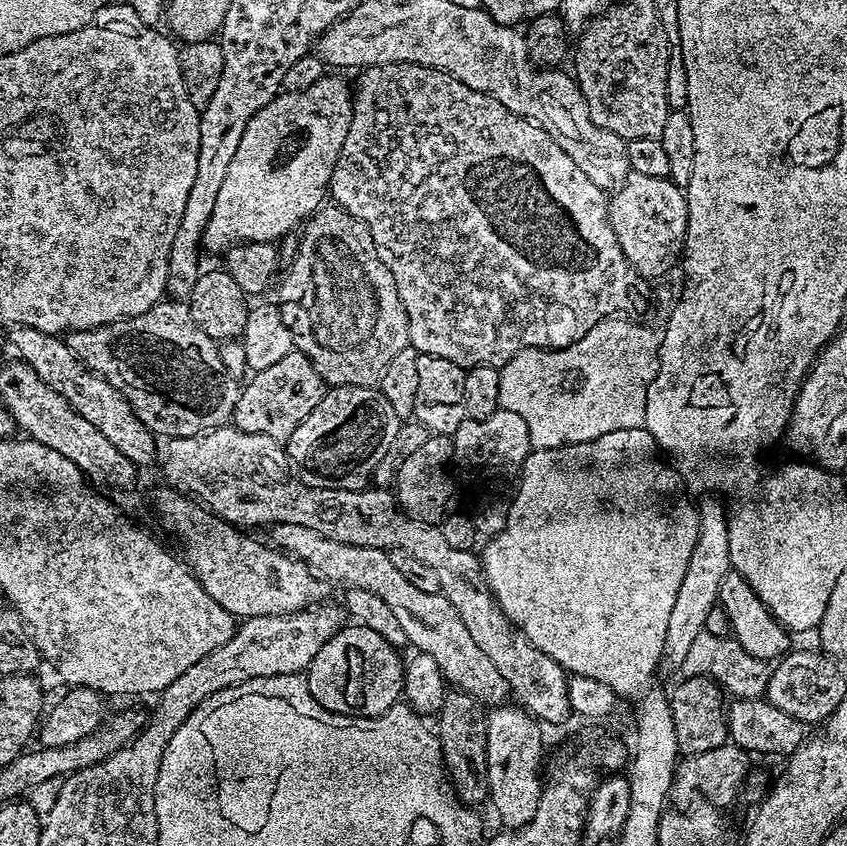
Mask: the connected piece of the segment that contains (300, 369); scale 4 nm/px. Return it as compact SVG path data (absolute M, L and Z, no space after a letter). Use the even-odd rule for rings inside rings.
M295 350L286 354L286 358L274 362L274 366L266 366L266 370L261 372L252 372L250 378L252 381L240 388L231 423L246 434L262 434L277 442L287 441L292 431L310 414L310 410L322 402L326 391L324 380L310 358Z

